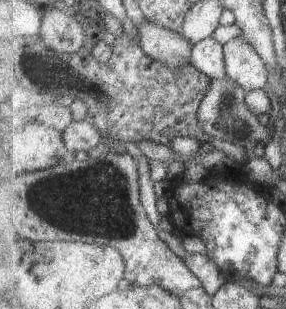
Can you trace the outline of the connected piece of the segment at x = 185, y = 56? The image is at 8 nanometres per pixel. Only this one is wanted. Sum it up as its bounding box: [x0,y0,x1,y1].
[138,19,194,70]

